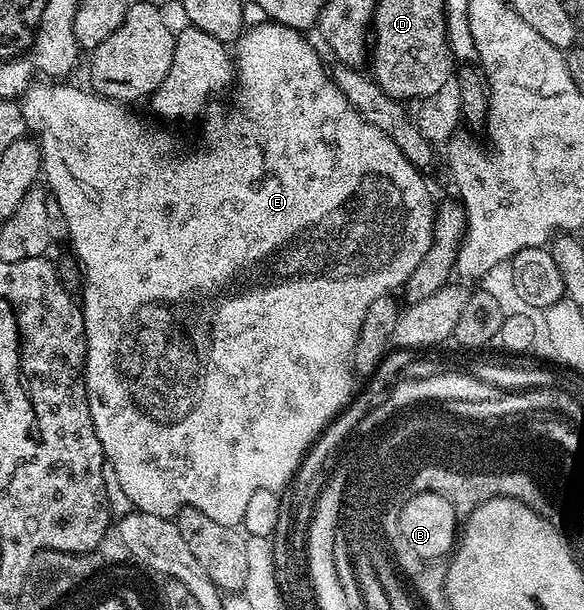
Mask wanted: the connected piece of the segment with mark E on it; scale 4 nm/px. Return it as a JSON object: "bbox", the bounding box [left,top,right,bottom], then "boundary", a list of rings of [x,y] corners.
{"bbox":[41,23,435,527],"boundary":[[[266,23],[266,24],[263,24],[263,25],[255,25],[255,26],[252,26],[252,27],[249,27],[249,28],[246,28],[246,29],[245,29],[245,30],[244,30],[244,32],[242,32],[242,34],[241,34],[241,36],[240,36],[240,38],[239,38],[239,40],[238,40],[238,41],[237,41],[237,42],[236,42],[236,45],[235,45],[235,48],[237,48],[237,53],[236,53],[236,49],[235,49],[235,69],[236,69],[236,72],[237,72],[237,73],[238,73],[238,74],[239,74],[239,85],[240,85],[240,81],[241,81],[241,90],[239,90],[239,91],[238,91],[238,93],[237,93],[237,102],[235,102],[235,103],[234,103],[234,105],[233,105],[233,106],[231,106],[231,107],[230,107],[230,109],[229,109],[229,110],[227,110],[227,111],[226,111],[226,113],[213,113],[213,114],[211,114],[211,113],[212,113],[212,112],[210,112],[210,113],[209,113],[209,114],[208,114],[208,116],[206,116],[206,117],[205,117],[205,118],[204,118],[204,121],[205,121],[205,120],[206,120],[206,121],[205,121],[205,142],[203,142],[203,143],[202,143],[202,145],[201,145],[201,149],[193,149],[193,150],[191,150],[191,151],[190,151],[190,153],[176,153],[176,151],[175,151],[175,150],[173,150],[173,137],[172,137],[172,135],[171,135],[171,134],[169,134],[169,133],[168,133],[168,131],[167,131],[167,130],[165,130],[165,129],[156,129],[156,127],[155,127],[155,126],[153,126],[153,125],[148,125],[148,123],[147,123],[147,122],[145,122],[145,121],[140,121],[140,119],[139,119],[139,118],[137,118],[137,117],[136,117],[136,115],[135,115],[135,114],[133,114],[133,113],[132,113],[132,111],[131,111],[131,110],[129,110],[129,109],[132,109],[132,108],[129,108],[129,107],[126,107],[126,106],[125,106],[125,105],[124,105],[124,104],[120,104],[120,106],[119,106],[119,108],[117,108],[117,149],[85,149],[85,157],[41,157],[41,171],[42,171],[42,174],[43,174],[43,181],[46,181],[46,183],[45,183],[45,182],[44,182],[44,184],[45,184],[45,185],[46,185],[46,186],[47,186],[47,189],[48,189],[48,192],[49,192],[49,193],[50,193],[50,194],[51,194],[51,196],[53,196],[53,198],[54,198],[54,199],[55,199],[55,200],[56,200],[56,201],[57,201],[57,202],[58,202],[58,203],[59,203],[59,211],[60,211],[60,212],[61,212],[61,220],[62,220],[62,222],[63,222],[63,225],[64,225],[64,228],[66,228],[66,227],[67,227],[67,228],[69,228],[69,237],[70,237],[70,239],[71,239],[71,240],[73,240],[73,249],[74,249],[74,251],[75,251],[75,252],[77,252],[77,257],[78,257],[78,259],[79,259],[79,260],[81,260],[81,269],[82,269],[82,271],[83,271],[83,272],[85,272],[85,301],[84,301],[84,297],[83,297],[83,304],[82,304],[82,305],[81,305],[81,314],[83,314],[83,315],[84,315],[84,316],[85,316],[85,394],[86,394],[86,395],[87,395],[87,399],[88,399],[88,400],[89,400],[89,410],[90,410],[90,411],[91,411],[91,419],[92,419],[92,420],[93,420],[93,426],[94,426],[94,427],[95,427],[95,435],[99,435],[99,443],[100,443],[100,444],[101,444],[101,446],[102,446],[102,447],[103,447],[103,451],[104,451],[104,452],[105,452],[105,460],[106,460],[106,462],[108,462],[108,464],[111,464],[111,465],[113,465],[113,466],[114,466],[114,467],[115,467],[115,475],[116,475],[116,476],[117,476],[117,477],[118,477],[118,479],[119,479],[119,487],[123,487],[123,495],[127,495],[127,499],[128,499],[128,500],[129,500],[129,504],[130,504],[130,506],[132,506],[132,508],[133,508],[133,509],[134,509],[134,510],[136,510],[136,512],[138,512],[138,513],[146,513],[146,514],[147,514],[147,515],[159,515],[159,516],[160,516],[160,517],[167,517],[167,518],[170,518],[170,519],[173,519],[173,518],[176,518],[176,515],[177,515],[177,512],[179,512],[179,511],[180,511],[180,510],[181,510],[181,509],[186,509],[186,508],[187,508],[187,506],[189,506],[189,505],[190,505],[190,506],[191,506],[191,507],[195,507],[195,508],[196,508],[196,509],[198,509],[198,510],[199,510],[199,511],[203,511],[203,515],[208,515],[208,516],[209,516],[209,517],[210,517],[210,518],[211,518],[211,519],[215,519],[215,523],[223,523],[223,524],[224,524],[224,525],[232,525],[232,526],[234,526],[234,527],[237,527],[237,526],[240,526],[240,525],[241,525],[241,524],[242,524],[242,522],[244,522],[244,519],[245,519],[245,512],[246,512],[246,511],[247,511],[247,503],[251,503],[251,495],[255,495],[255,491],[271,491],[271,492],[272,492],[272,493],[277,493],[277,492],[278,492],[278,491],[281,491],[281,488],[283,488],[283,487],[284,487],[284,485],[285,485],[285,484],[286,484],[286,485],[285,485],[285,487],[286,487],[286,486],[288,486],[288,485],[289,485],[289,484],[290,484],[290,482],[292,482],[292,481],[293,481],[293,480],[294,480],[294,477],[295,477],[295,476],[296,476],[296,474],[297,474],[297,471],[298,471],[298,469],[299,469],[299,468],[300,468],[300,466],[301,466],[301,462],[302,462],[302,458],[303,458],[303,457],[305,457],[305,455],[306,455],[306,454],[307,454],[307,453],[308,453],[308,452],[309,452],[309,450],[310,450],[310,448],[311,448],[311,446],[312,446],[312,445],[313,445],[313,444],[314,444],[314,442],[315,442],[315,441],[317,441],[317,439],[318,439],[318,438],[319,438],[319,437],[320,437],[320,435],[321,435],[321,434],[322,434],[322,433],[323,433],[323,432],[325,432],[325,430],[326,430],[326,429],[327,429],[327,428],[328,428],[328,427],[329,427],[329,426],[330,426],[330,424],[331,424],[331,422],[332,422],[332,421],[333,421],[333,420],[334,420],[334,418],[336,418],[336,417],[337,417],[337,416],[338,416],[338,414],[340,414],[340,413],[341,413],[341,412],[342,412],[342,410],[344,410],[344,409],[345,409],[345,408],[346,408],[346,406],[348,406],[348,405],[349,405],[349,404],[350,404],[350,401],[351,401],[351,398],[352,398],[352,397],[353,397],[353,396],[354,396],[354,393],[355,393],[355,390],[354,390],[354,391],[353,391],[353,379],[354,379],[354,380],[355,380],[355,372],[354,372],[354,369],[353,369],[353,352],[354,352],[354,351],[355,351],[355,345],[356,345],[356,337],[357,337],[357,336],[358,336],[358,335],[359,335],[359,329],[360,329],[360,324],[361,324],[361,323],[363,323],[363,319],[364,319],[364,316],[365,316],[365,315],[366,315],[366,314],[367,314],[367,307],[370,307],[370,305],[371,305],[371,303],[374,303],[374,302],[375,302],[375,299],[379,299],[379,297],[380,297],[380,296],[383,296],[383,295],[385,295],[385,294],[392,294],[392,293],[393,293],[393,292],[394,292],[394,291],[395,291],[395,290],[393,290],[393,289],[397,289],[397,290],[400,290],[400,289],[401,289],[401,288],[402,288],[402,286],[404,286],[404,284],[405,284],[405,281],[406,281],[406,279],[408,279],[408,278],[409,278],[409,276],[410,276],[410,275],[411,275],[411,271],[415,271],[415,267],[419,267],[419,263],[420,263],[420,261],[421,261],[421,260],[423,260],[423,255],[427,255],[427,247],[431,247],[431,243],[432,243],[432,242],[433,242],[433,215],[434,215],[434,212],[435,212],[435,200],[434,200],[434,201],[433,201],[433,197],[432,197],[432,195],[431,195],[431,194],[429,194],[429,189],[428,189],[428,187],[427,187],[427,186],[425,186],[425,181],[424,181],[424,179],[423,179],[423,178],[421,178],[421,177],[424,177],[424,176],[423,176],[423,173],[422,173],[422,170],[420,170],[420,169],[416,169],[416,168],[415,168],[415,167],[414,167],[414,165],[413,165],[413,164],[412,164],[412,163],[410,163],[410,162],[409,162],[409,161],[408,161],[408,160],[407,160],[407,159],[406,159],[406,157],[405,157],[405,156],[404,156],[404,155],[403,155],[403,151],[399,151],[399,147],[395,147],[395,143],[394,143],[394,142],[393,142],[393,140],[392,140],[392,139],[391,139],[391,138],[390,138],[390,137],[388,137],[388,136],[387,136],[387,135],[383,135],[383,131],[379,131],[379,127],[375,127],[375,126],[374,126],[374,125],[372,125],[372,124],[371,124],[371,123],[367,123],[367,122],[366,122],[366,121],[365,121],[365,120],[364,120],[364,119],[363,119],[363,115],[359,115],[359,111],[355,111],[355,107],[351,107],[351,103],[347,103],[347,95],[343,95],[343,91],[339,91],[339,87],[338,87],[338,86],[337,86],[337,85],[336,85],[336,84],[335,84],[335,83],[334,83],[334,82],[333,82],[333,79],[332,79],[332,76],[331,76],[331,73],[330,73],[330,70],[329,70],[329,69],[328,69],[328,68],[327,68],[327,69],[326,69],[326,70],[325,70],[325,65],[324,65],[324,63],[323,63],[323,62],[321,62],[321,57],[320,57],[320,55],[319,55],[319,54],[317,54],[317,53],[316,53],[316,51],[315,51],[315,50],[313,50],[313,45],[312,45],[312,43],[311,43],[311,42],[309,42],[309,41],[308,41],[308,39],[307,39],[307,38],[305,38],[305,37],[308,37],[308,36],[306,36],[306,34],[305,34],[305,33],[304,33],[304,32],[302,32],[302,30],[300,30],[300,29],[292,29],[292,28],[291,28],[291,27],[287,27],[287,26],[286,26],[286,25],[278,25],[278,24],[276,24],[276,23]]]}

